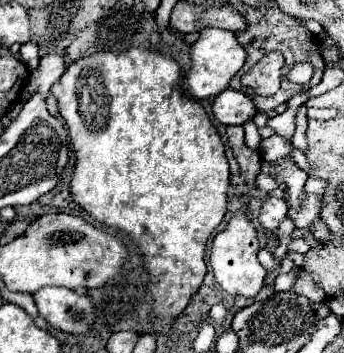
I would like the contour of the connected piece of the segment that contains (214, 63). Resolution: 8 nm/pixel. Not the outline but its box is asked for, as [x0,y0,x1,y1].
[184,27,246,101]

